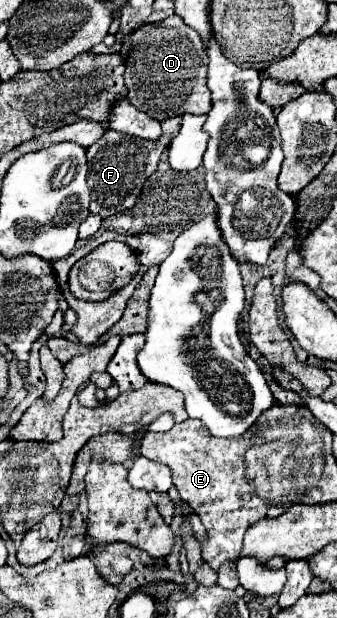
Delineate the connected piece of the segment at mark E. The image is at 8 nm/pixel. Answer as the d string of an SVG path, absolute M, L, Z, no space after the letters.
M196 419L174 423L166 433L146 433L140 445L140 455L172 469L172 479L182 501L186 501L204 523L208 539L202 543L202 559L208 561L214 571L222 563L240 557L244 531L248 525L264 519L268 509L268 501L260 501L260 497L248 489L248 481L244 481L244 445L248 445L248 433L238 439L218 439Z

